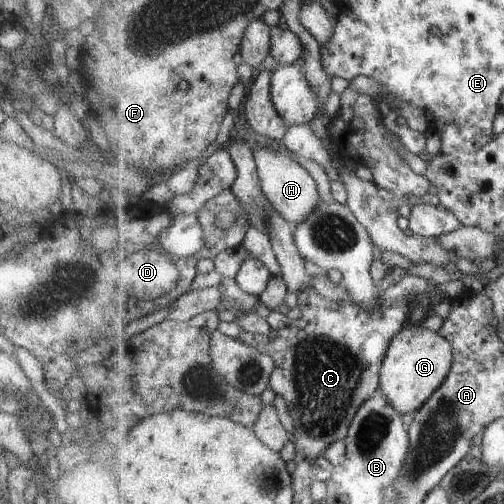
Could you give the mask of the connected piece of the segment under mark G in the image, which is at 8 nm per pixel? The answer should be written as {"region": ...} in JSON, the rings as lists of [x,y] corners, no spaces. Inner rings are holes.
{"region":[[[407,322],[403,330],[392,338],[383,358],[380,391],[402,415],[417,412],[443,386],[452,371],[453,359],[452,344],[445,336],[441,336],[441,332],[433,332],[422,325],[413,326]]]}

